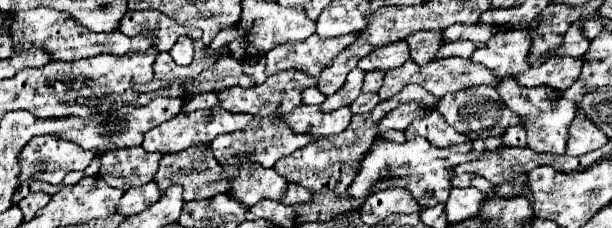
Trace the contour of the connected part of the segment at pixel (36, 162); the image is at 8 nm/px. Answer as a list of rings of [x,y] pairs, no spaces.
[[[55,135],[35,137],[19,155],[19,179],[35,177],[37,181],[59,185],[69,171],[85,171],[95,155],[97,151],[85,151],[77,143]]]

